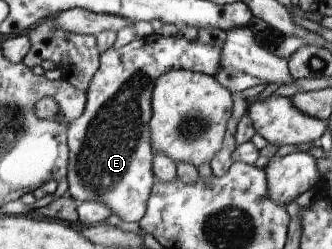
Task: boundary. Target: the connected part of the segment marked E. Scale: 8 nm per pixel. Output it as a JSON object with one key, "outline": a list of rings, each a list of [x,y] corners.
{"outline":[[[151,35],[139,41],[132,41],[125,45],[118,51],[109,50],[102,57],[102,66],[99,67],[97,73],[90,81],[90,86],[86,89],[86,107],[83,110],[81,117],[68,122],[68,135],[69,135],[69,173],[66,175],[68,179],[68,190],[70,196],[77,201],[77,203],[84,202],[87,200],[100,201],[106,204],[113,214],[118,215],[123,221],[137,223],[141,222],[142,218],[146,215],[148,209],[148,203],[150,195],[152,194],[153,187],[156,185],[157,177],[154,174],[154,159],[155,151],[153,145],[150,143],[150,119],[152,115],[152,91],[156,79],[161,75],[165,74],[167,70],[173,70],[175,68],[191,70],[194,72],[201,72],[209,74],[214,77],[220,62],[220,51],[221,48],[212,45],[203,45],[199,40],[190,41],[185,37],[179,36],[168,36],[164,37],[159,35]]]}

